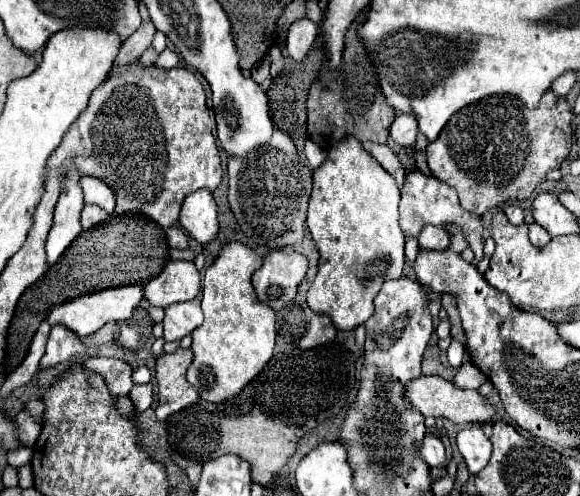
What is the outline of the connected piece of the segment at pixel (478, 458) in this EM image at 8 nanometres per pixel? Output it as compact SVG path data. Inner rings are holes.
M470 425L464 427L458 437L456 437L458 449L468 465L470 473L478 473L486 467L486 463L490 461L490 453L492 453L492 445L488 441L488 437L484 435L482 427L478 425Z

